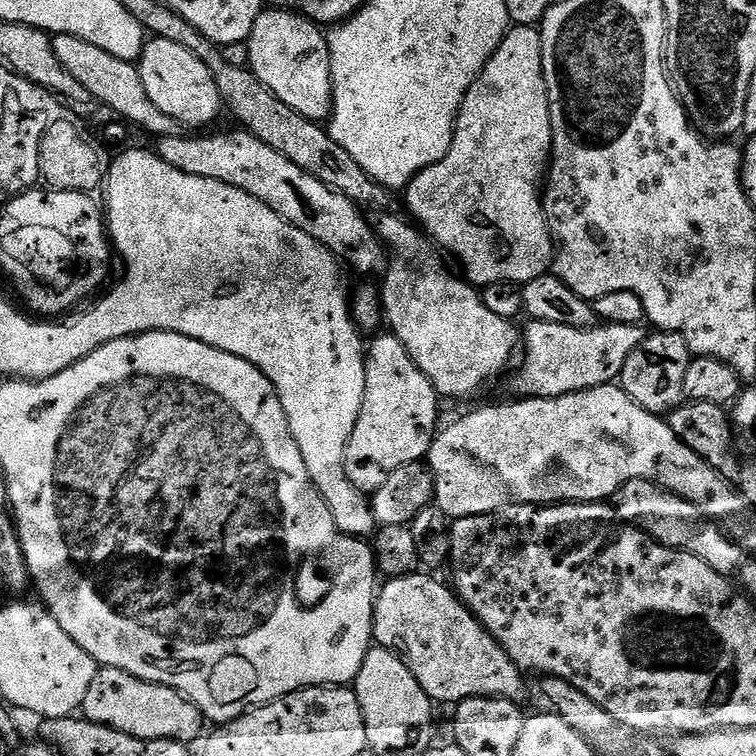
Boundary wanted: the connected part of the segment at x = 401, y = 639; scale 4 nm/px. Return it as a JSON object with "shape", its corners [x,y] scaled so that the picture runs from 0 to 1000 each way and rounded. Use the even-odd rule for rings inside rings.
{"shape":[[[571,759],[520,762],[501,774],[492,813],[492,840],[504,857],[520,862],[542,892],[553,897],[553,907],[578,933],[602,934],[611,926],[657,921],[665,926],[687,927],[693,915],[693,899],[683,878],[667,864],[663,854],[624,815],[608,790],[591,771],[575,767]]]}

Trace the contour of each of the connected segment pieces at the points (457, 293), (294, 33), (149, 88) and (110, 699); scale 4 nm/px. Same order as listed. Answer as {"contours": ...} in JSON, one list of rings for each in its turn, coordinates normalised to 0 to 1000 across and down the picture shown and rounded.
{"contours":[[[[508,283],[495,300],[508,321],[509,329],[517,335],[513,357],[505,366],[505,401],[508,423],[520,444],[537,458],[537,468],[548,474],[553,489],[569,500],[577,522],[583,526],[594,524],[598,529],[614,529],[628,521],[634,513],[656,503],[672,487],[677,470],[684,470],[690,455],[690,444],[683,439],[683,429],[676,423],[659,421],[659,415],[640,402],[639,390],[618,369],[602,365],[593,356],[589,335],[544,290],[532,291],[526,286]]],[[[351,13],[328,49],[328,83],[345,106],[384,146],[429,161],[439,152],[439,89],[433,46],[413,28],[380,13]]],[[[205,50],[197,52],[192,57],[190,70],[185,73],[183,89],[188,114],[193,114],[193,124],[198,124],[198,135],[204,135],[204,140],[209,140],[214,151],[230,156],[245,171],[274,171],[274,164],[294,148],[288,114],[283,114],[278,93],[261,74],[251,71],[246,61]]],[[[128,882],[124,902],[114,913],[108,938],[110,951],[146,960],[161,971],[172,971],[189,979],[229,979],[253,985],[254,979],[266,978],[265,967],[272,962],[272,954],[262,934],[251,929],[235,913],[188,897],[167,892],[167,886]]]]}

